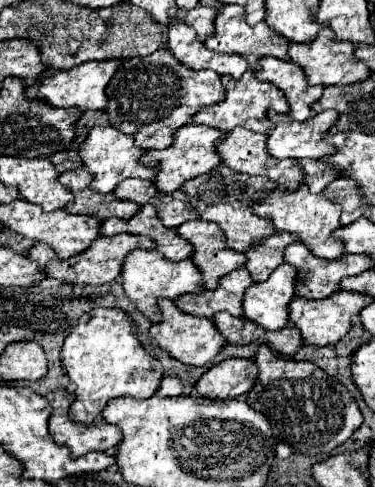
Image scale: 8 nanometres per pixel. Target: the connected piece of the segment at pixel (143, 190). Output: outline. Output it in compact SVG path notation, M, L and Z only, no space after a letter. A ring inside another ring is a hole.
M128 178L122 180L116 186L116 192L112 192L118 200L130 200L136 204L148 204L152 200L156 200L158 190L154 188L154 184L150 180L138 180L138 178Z

